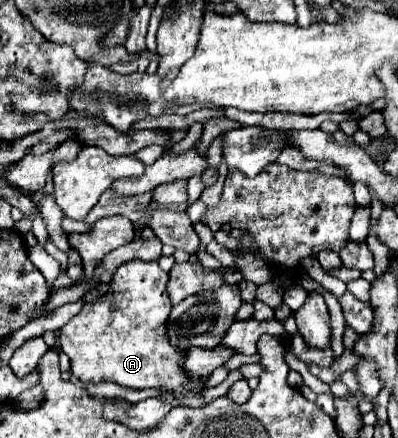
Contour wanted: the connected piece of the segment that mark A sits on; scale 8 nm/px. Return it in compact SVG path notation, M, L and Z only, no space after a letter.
M129 260L115 270L109 292L89 302L81 308L77 316L73 316L59 332L61 350L71 358L71 372L85 384L101 384L115 382L119 386L145 390L145 388L161 388L183 396L185 392L193 392L197 396L207 388L207 378L193 378L185 374L185 352L181 348L171 348L167 338L167 318L171 312L171 300L167 294L169 274L159 268L157 262Z

